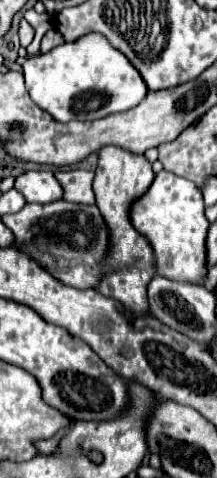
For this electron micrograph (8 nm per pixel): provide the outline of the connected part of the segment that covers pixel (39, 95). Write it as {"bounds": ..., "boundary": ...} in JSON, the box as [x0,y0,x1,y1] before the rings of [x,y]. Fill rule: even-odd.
{"bounds":[18,33,150,123],"boundary":[[[100,33],[82,35],[80,39],[62,43],[48,53],[18,57],[18,63],[24,71],[26,89],[32,101],[60,123],[74,119],[94,121],[112,113],[128,111],[150,93],[128,57],[116,51]]]}

